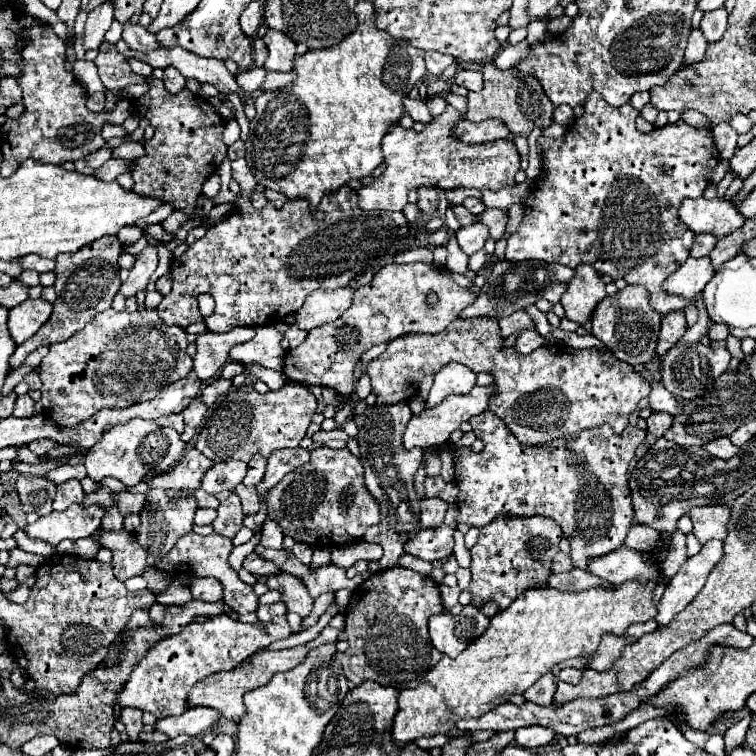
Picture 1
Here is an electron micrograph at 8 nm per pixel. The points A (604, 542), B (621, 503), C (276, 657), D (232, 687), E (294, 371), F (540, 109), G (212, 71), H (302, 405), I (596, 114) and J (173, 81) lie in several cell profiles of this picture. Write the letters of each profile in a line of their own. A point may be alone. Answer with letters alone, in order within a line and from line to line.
A B
C D
E
F
G
H
I
J

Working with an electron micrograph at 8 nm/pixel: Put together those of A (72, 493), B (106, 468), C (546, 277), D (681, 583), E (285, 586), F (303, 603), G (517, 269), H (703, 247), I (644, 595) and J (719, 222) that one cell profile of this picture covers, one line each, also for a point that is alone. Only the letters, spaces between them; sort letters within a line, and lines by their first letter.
A
B
C G
D
E F
H
I
J

